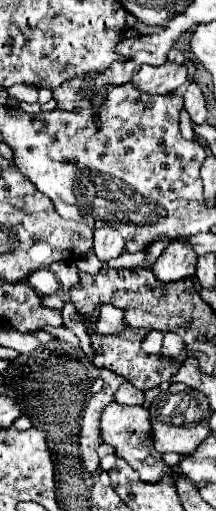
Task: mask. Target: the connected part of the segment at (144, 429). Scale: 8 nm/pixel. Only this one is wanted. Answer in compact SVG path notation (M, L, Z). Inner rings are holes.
M112 402L104 408L102 420L100 420L102 440L108 442L110 446L114 446L116 456L124 458L132 468L136 468L144 482L156 484L156 482L160 482L162 474L172 474L172 466L168 466L162 460L162 454L152 448L152 440L148 440L148 432L152 432L150 426L152 424L150 424L148 410L144 410L142 406L120 406L116 402Z

